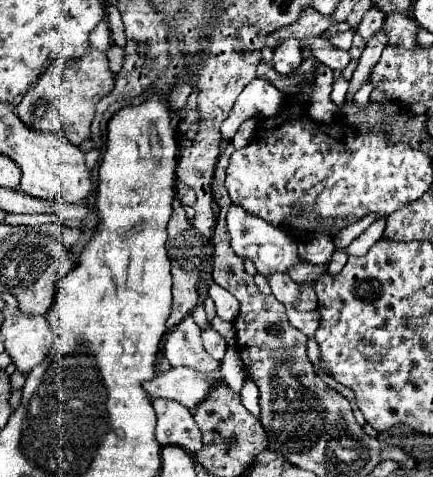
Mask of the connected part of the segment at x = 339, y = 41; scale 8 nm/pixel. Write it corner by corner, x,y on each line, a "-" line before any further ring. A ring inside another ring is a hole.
348,30
348,32
340,32
340,34
332,36
330,42
332,42
336,48
340,48
340,50
350,50
350,46
352,46
352,36
354,36
352,30

